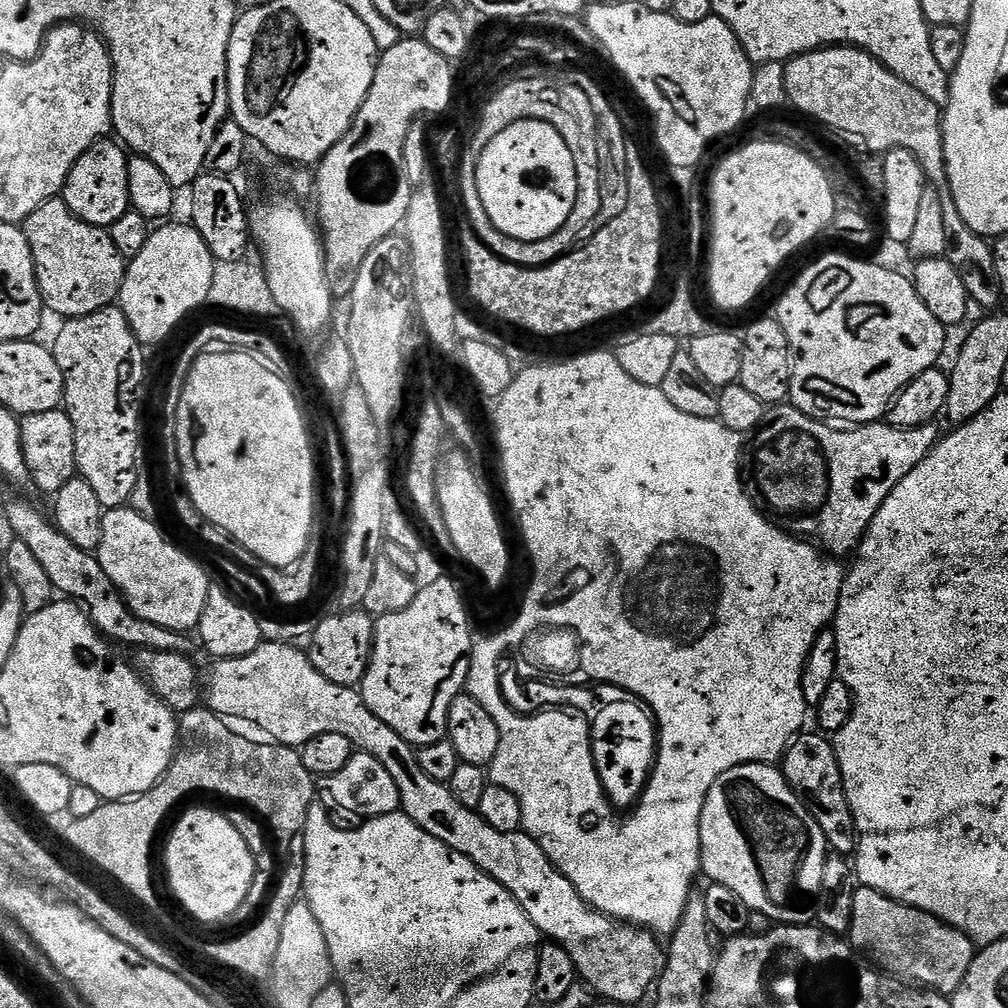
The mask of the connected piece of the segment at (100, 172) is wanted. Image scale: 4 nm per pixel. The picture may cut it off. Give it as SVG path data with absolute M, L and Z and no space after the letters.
M105 138L97 140L74 162L70 174L64 183L62 199L66 206L78 218L82 218L87 224L93 224L99 228L111 228L122 214L130 211L128 203L128 162L129 153L119 143Z

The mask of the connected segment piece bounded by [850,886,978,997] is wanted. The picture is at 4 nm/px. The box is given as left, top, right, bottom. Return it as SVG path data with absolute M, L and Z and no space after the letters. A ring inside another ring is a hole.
M857 887L852 901L850 943L857 953L865 952L877 969L946 997L951 997L962 986L978 951L965 932L959 932L928 912L883 896L873 888Z

